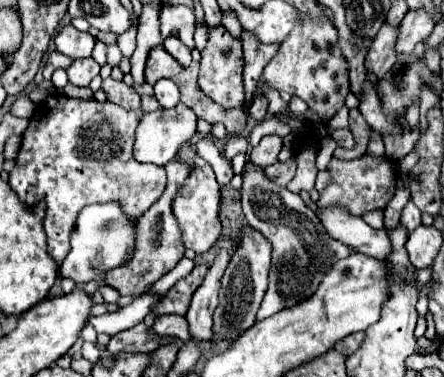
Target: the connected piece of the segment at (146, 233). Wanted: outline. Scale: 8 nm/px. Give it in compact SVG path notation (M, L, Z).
M177 156L167 162L165 172L167 172L167 186L161 194L161 198L137 220L137 246L133 252L133 260L125 266L119 266L119 268L103 274L105 284L119 290L121 296L141 295L143 292L147 292L161 276L165 276L169 270L173 270L175 264L183 258L185 246L181 242L181 230L177 226L177 220L171 212L171 200L173 200L177 188L181 186L181 182L185 182L185 178L189 176L189 164Z

